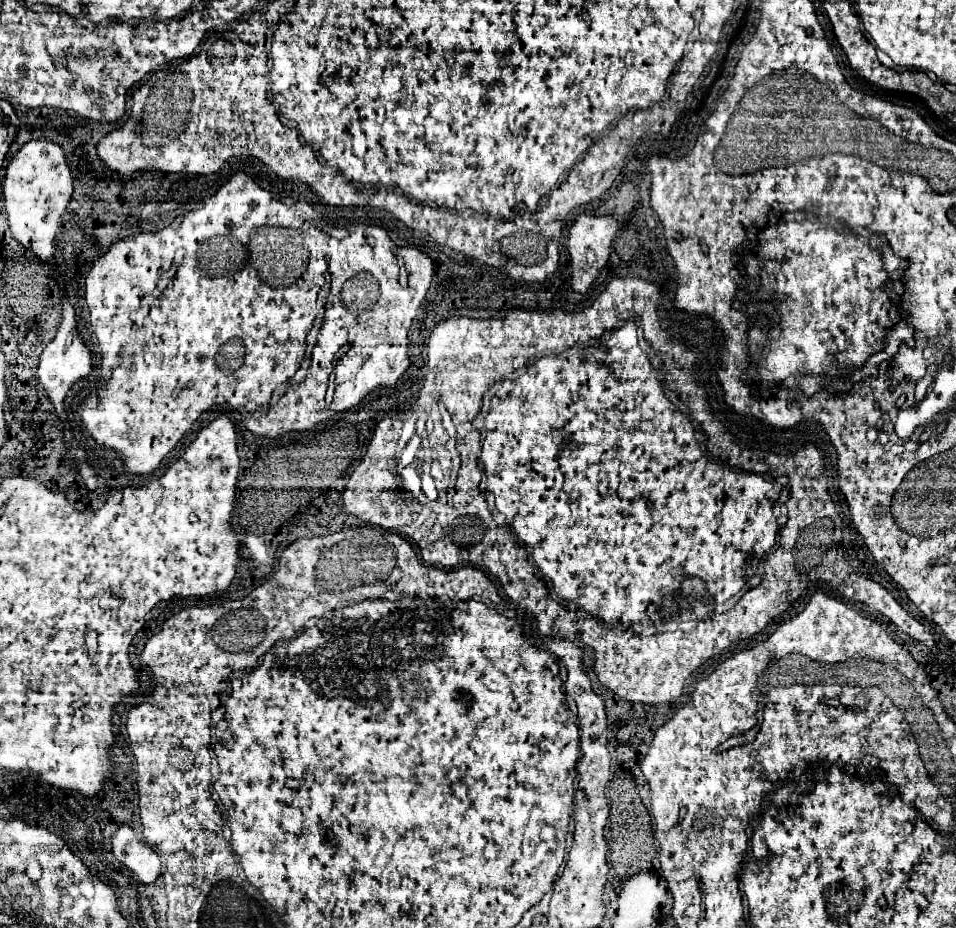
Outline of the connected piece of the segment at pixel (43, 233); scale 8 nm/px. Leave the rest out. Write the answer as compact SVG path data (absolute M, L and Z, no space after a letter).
M31 140L9 158L3 178L3 198L11 236L25 248L35 250L35 256L49 258L53 252L53 236L59 220L73 194L73 176L63 150L55 142Z

